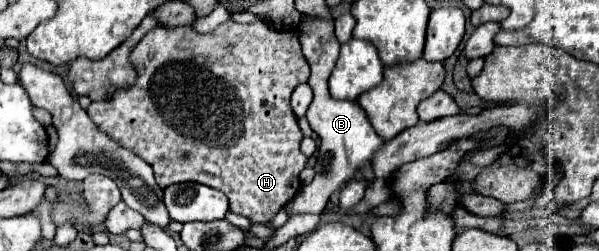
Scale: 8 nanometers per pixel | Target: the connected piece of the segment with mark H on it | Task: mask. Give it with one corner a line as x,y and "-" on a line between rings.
232,20
220,24
214,32
210,34
198,34
192,30
192,26
182,26
182,28
154,28
152,32
148,32
130,52
130,64
134,66
134,70
138,72
138,80
134,82
134,86
130,88
122,88
120,92
116,92
110,100
106,102
92,102
88,106
88,116
94,120
94,124
106,132
108,136
116,138
118,144
122,144
124,148
134,150
140,158
144,158
156,176
156,184
160,188
166,188
170,184
178,184
178,182
198,182
198,184
206,184
210,188
216,188
220,192
224,192
230,200
230,212
240,214
250,218
254,224
268,224
280,208
284,208
294,196
296,192
302,188
300,182
300,172
304,170
308,158
300,152
300,142
302,142
302,132
298,128
298,122
290,110
290,96
294,92
294,88
298,84
308,82
310,76
310,68
308,62
302,54
302,48
298,44
298,36
294,30
280,30
274,28
272,24
264,22
264,20
256,20
250,24
236,24

